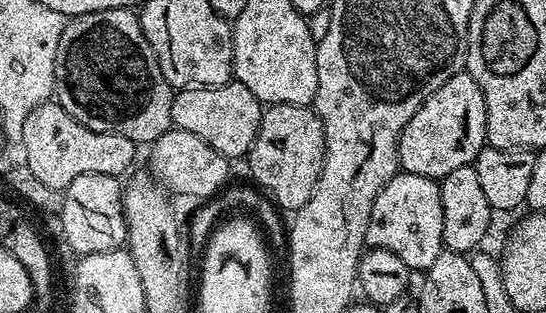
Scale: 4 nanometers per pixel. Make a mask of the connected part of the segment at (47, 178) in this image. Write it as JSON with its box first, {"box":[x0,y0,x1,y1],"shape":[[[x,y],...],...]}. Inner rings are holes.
{"box":[20,101,136,192],"shape":[[[57,101],[44,102],[32,109],[32,113],[28,113],[20,146],[26,154],[24,164],[32,171],[33,176],[41,180],[42,184],[61,192],[72,185],[76,177],[84,177],[84,173],[122,177],[135,166],[136,145],[128,141],[128,137],[120,137],[116,133],[96,133],[80,125],[80,121],[76,121],[76,117],[72,117],[72,113],[65,111]]]}

